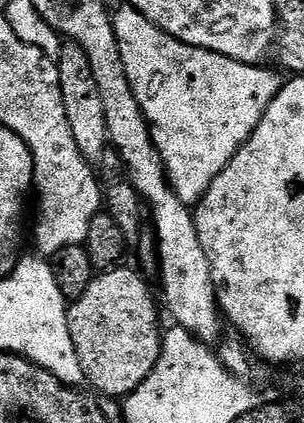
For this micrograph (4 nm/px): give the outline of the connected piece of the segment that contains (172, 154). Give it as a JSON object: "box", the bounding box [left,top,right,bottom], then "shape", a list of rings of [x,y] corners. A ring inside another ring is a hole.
{"box":[150,52,283,206],"shape":[[[218,52],[206,56],[206,96],[198,92],[194,100],[206,100],[214,108],[222,108],[222,120],[154,120],[150,126],[154,143],[161,149],[166,171],[174,190],[187,206],[197,205],[212,182],[232,162],[232,158],[248,142],[256,126],[264,118],[271,102],[282,89],[283,77],[258,64],[245,64]]]}

